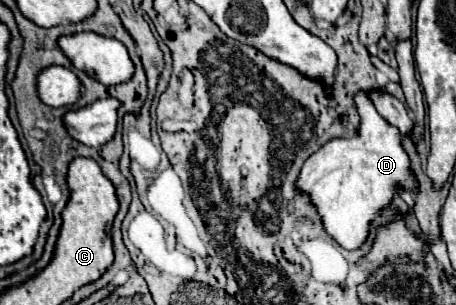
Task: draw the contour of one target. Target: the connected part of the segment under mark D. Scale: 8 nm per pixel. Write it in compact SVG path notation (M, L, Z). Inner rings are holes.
M356 95L356 105L360 107L360 119L362 119L358 139L330 140L304 161L302 171L296 179L296 191L304 193L310 199L316 213L322 217L324 231L346 251L360 249L368 239L374 239L374 229L376 225L382 225L382 215L392 205L392 199L398 193L398 189L418 193L418 179L410 167L410 157L402 147L400 131L396 131L396 127L392 127L390 123L384 123L376 107L368 103L364 95Z

